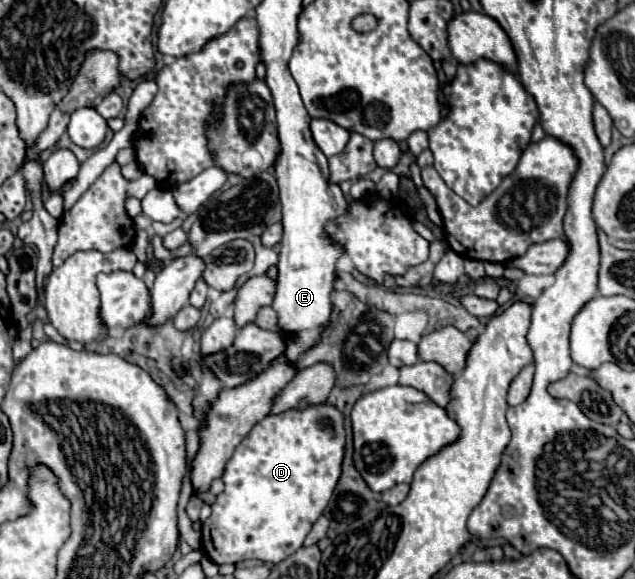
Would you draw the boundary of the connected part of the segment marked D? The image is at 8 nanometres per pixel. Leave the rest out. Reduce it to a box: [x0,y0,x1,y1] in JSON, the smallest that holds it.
[202,405,344,563]

